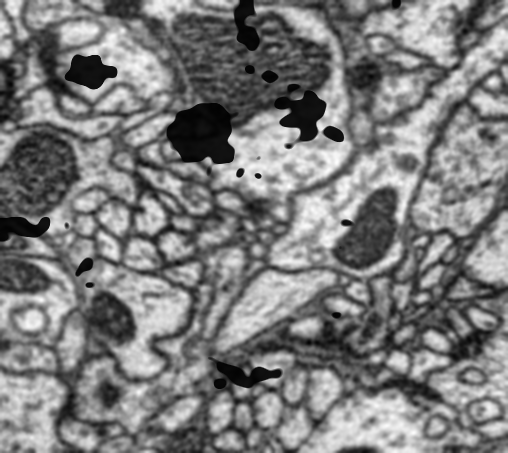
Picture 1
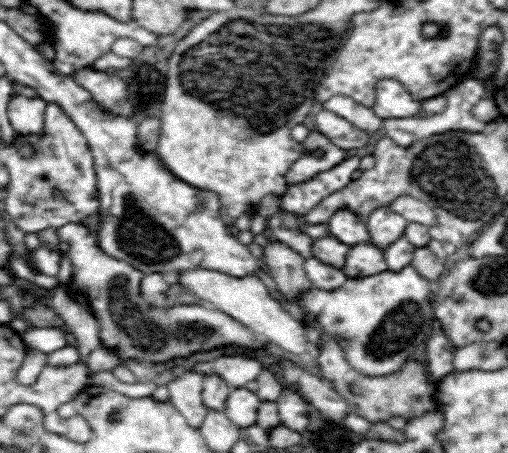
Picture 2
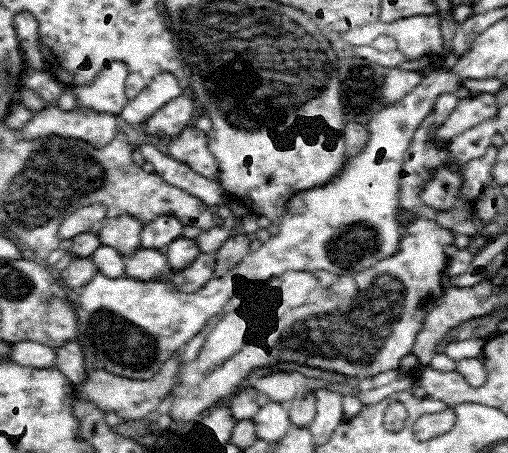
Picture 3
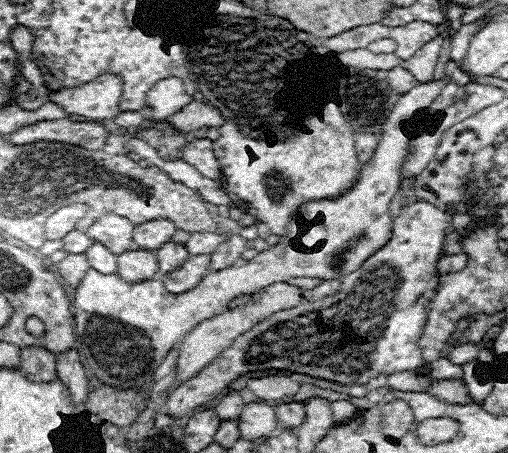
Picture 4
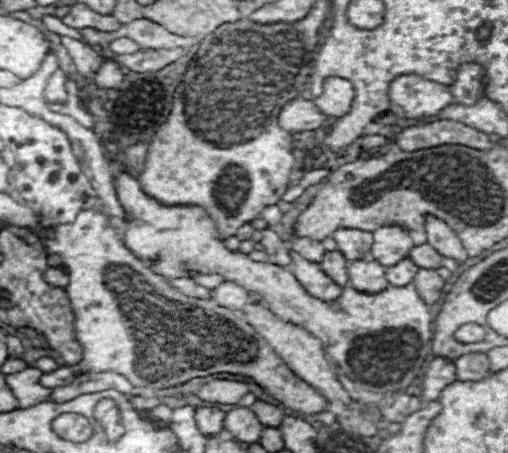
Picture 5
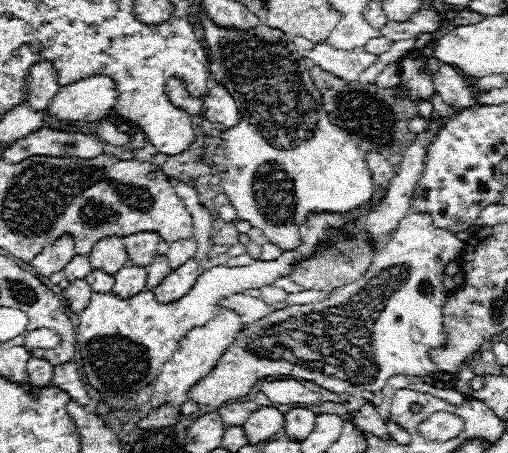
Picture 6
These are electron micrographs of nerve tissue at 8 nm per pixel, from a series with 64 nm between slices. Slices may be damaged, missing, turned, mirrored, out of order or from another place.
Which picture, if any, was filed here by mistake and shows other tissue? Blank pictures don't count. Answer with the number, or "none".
none

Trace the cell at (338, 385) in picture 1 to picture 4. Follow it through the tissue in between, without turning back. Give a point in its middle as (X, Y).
(319, 420)

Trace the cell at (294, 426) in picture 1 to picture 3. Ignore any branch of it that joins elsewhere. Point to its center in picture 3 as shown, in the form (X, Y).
(297, 448)

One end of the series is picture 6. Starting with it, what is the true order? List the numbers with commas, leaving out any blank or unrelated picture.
6, 5, 4, 3, 2, 1

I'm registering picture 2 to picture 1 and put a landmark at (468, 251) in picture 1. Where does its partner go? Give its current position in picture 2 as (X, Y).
(15, 241)

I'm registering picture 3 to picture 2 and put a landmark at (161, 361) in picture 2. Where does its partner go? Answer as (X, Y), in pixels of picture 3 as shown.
(353, 364)

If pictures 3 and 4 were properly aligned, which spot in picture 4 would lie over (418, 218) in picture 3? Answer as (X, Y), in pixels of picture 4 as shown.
(417, 205)

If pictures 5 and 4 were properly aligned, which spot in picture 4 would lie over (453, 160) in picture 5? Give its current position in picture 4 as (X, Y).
(46, 161)

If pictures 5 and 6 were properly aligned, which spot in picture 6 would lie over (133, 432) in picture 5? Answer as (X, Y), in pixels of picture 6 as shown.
(382, 430)

